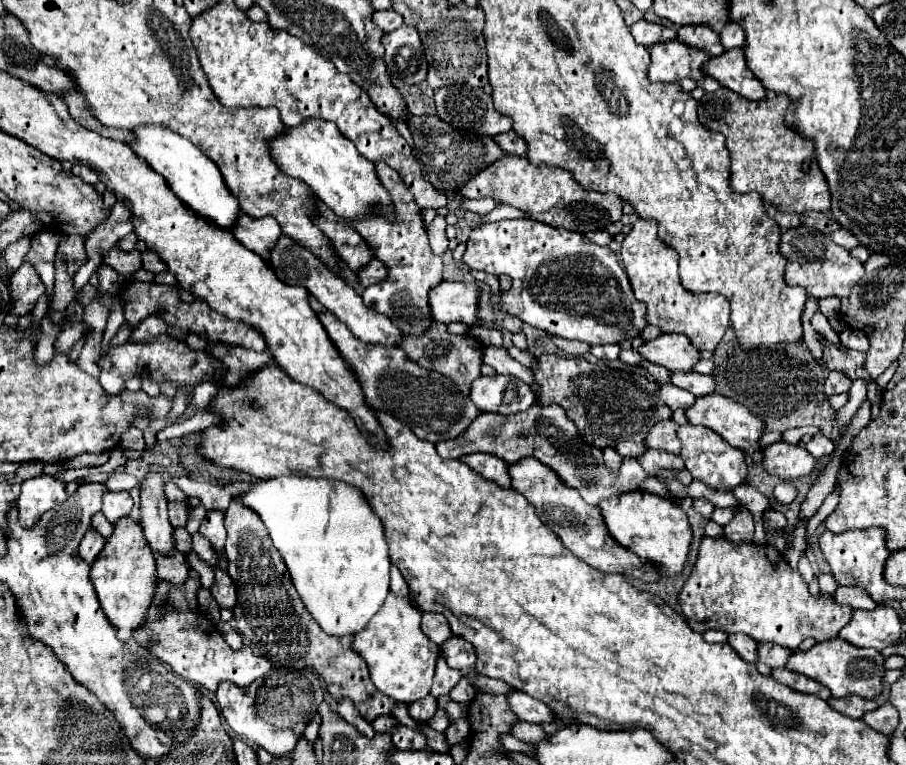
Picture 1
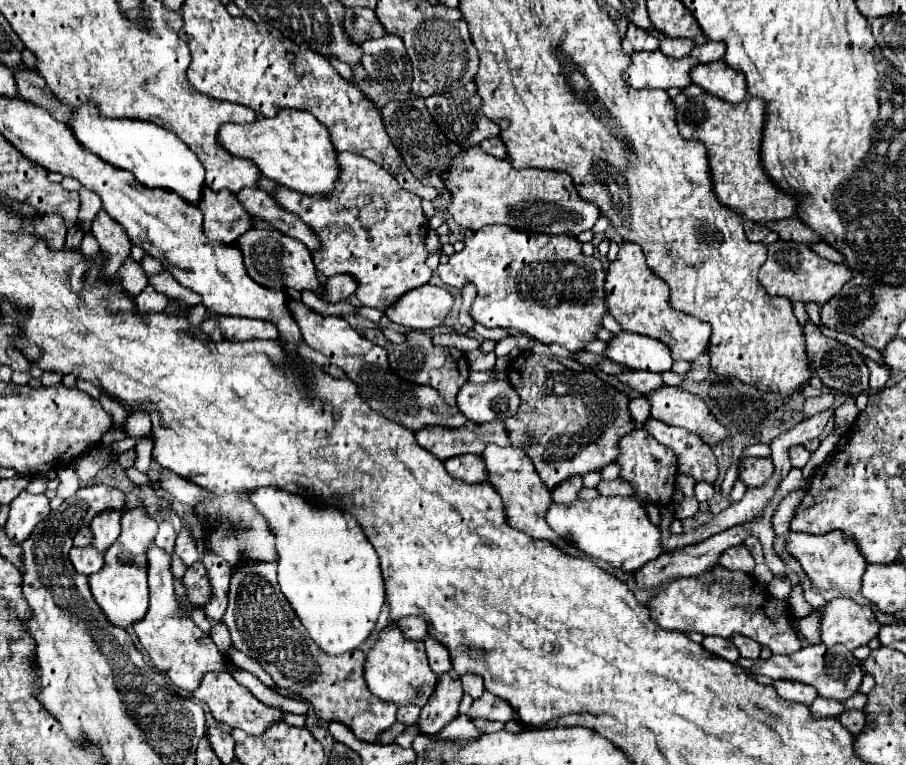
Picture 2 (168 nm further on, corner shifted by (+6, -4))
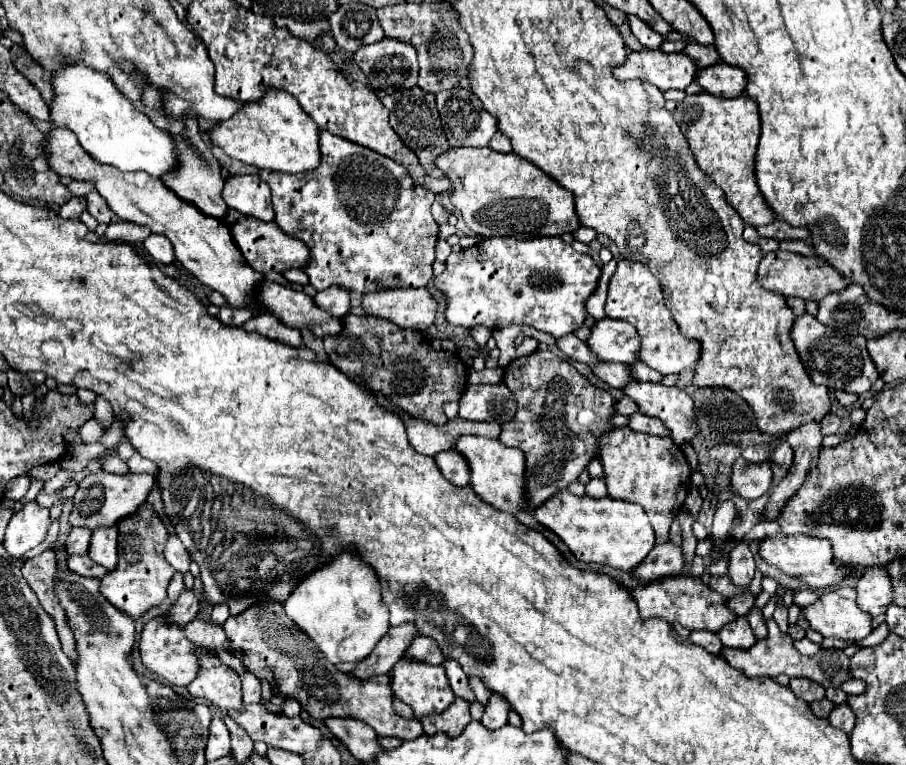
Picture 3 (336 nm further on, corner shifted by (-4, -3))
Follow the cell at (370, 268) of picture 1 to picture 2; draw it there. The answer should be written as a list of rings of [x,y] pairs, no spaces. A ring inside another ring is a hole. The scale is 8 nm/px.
[[[341,273],[337,277],[331,277],[325,285],[325,301],[339,303],[345,297],[349,297],[357,289],[357,279],[349,277],[347,273]]]

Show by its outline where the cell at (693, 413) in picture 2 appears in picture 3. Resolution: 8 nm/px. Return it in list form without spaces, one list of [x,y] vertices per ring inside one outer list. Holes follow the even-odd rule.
[[[637,380],[623,386],[621,390],[637,404],[641,414],[659,418],[669,430],[669,438],[675,444],[681,446],[697,434],[693,400],[685,390]]]

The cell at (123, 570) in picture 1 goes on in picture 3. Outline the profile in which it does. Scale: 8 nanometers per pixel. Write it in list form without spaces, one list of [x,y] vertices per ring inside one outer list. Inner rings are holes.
[[[143,504],[135,516],[121,518],[117,522],[119,528],[119,564],[113,572],[101,578],[101,594],[121,612],[131,618],[143,616],[151,606],[161,604],[167,598],[167,586],[173,578],[175,570],[163,558],[163,548],[167,542],[167,528],[151,508],[151,504]]]

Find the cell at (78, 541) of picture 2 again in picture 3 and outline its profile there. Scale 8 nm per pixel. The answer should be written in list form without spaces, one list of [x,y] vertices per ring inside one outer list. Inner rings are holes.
[[[73,528],[69,538],[67,538],[67,546],[65,546],[67,556],[87,554],[89,540],[91,540],[91,530],[87,530],[87,528]]]

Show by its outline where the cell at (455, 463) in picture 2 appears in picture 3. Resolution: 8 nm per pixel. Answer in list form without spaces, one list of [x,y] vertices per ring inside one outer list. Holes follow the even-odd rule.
[[[439,452],[433,456],[439,472],[449,480],[453,486],[467,486],[469,484],[469,466],[459,452]]]

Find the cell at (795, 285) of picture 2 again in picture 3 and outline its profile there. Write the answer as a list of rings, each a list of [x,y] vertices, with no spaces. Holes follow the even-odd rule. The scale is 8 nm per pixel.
[[[781,250],[769,252],[761,258],[757,276],[759,276],[759,284],[765,290],[773,290],[783,296],[797,296],[803,300],[815,300],[815,302],[819,302],[829,292],[841,292],[849,284],[835,268],[831,268],[823,260],[805,258],[805,256],[797,256],[797,254],[781,252]]]

